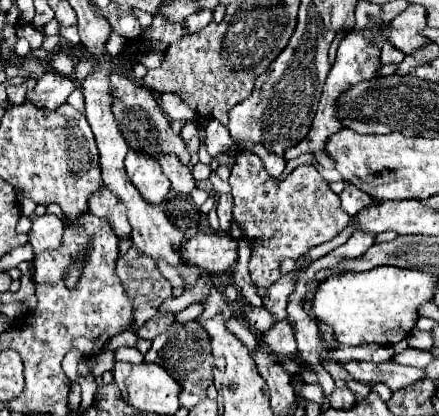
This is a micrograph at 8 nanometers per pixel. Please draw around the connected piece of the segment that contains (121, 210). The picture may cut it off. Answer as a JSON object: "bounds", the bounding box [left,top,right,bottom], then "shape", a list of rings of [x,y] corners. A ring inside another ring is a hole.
{"bounds":[89,187,131,239],"shape":[[[101,187],[99,193],[95,193],[89,199],[89,211],[95,217],[107,219],[119,239],[129,239],[131,237],[131,225],[125,215],[125,207],[119,203],[119,199],[105,187]]]}

